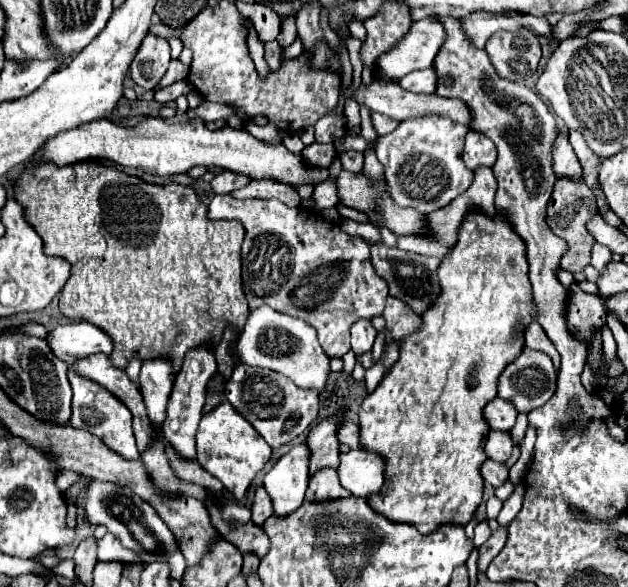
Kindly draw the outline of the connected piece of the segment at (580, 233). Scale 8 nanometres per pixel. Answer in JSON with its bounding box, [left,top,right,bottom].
[546,179,598,273]

